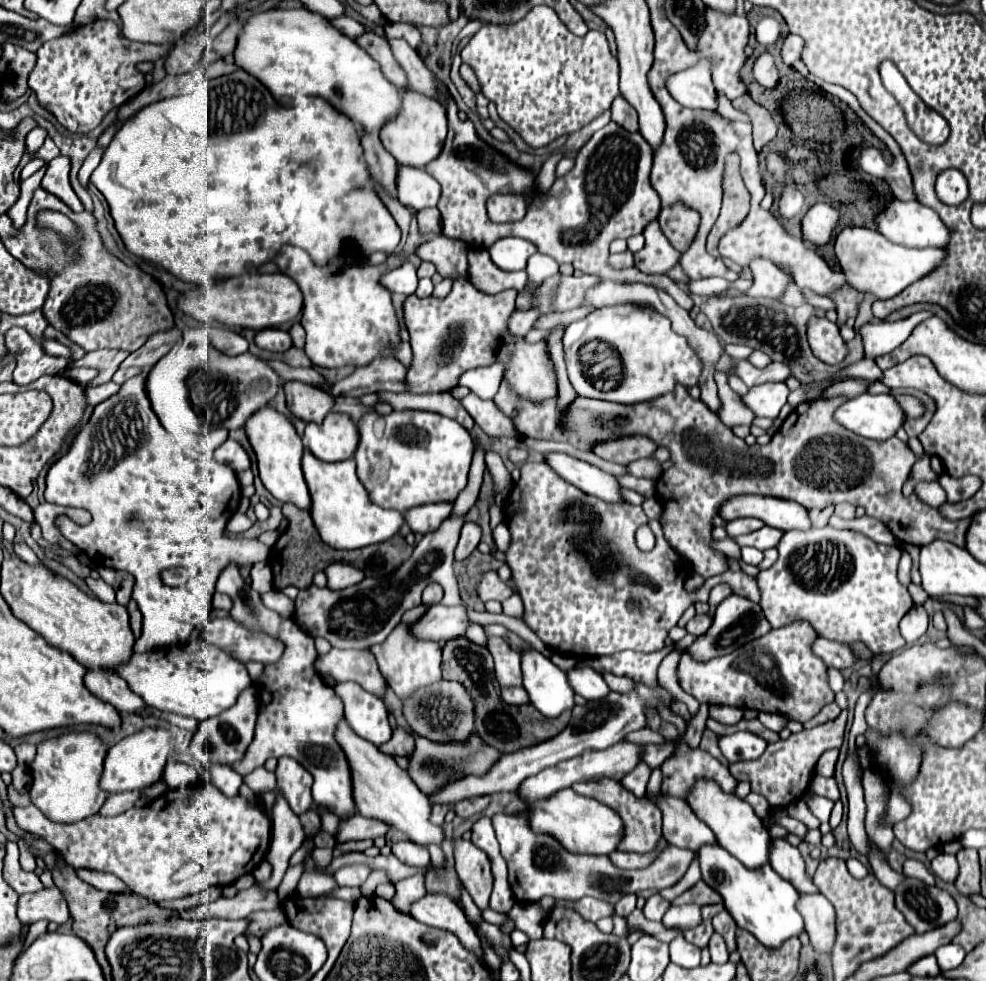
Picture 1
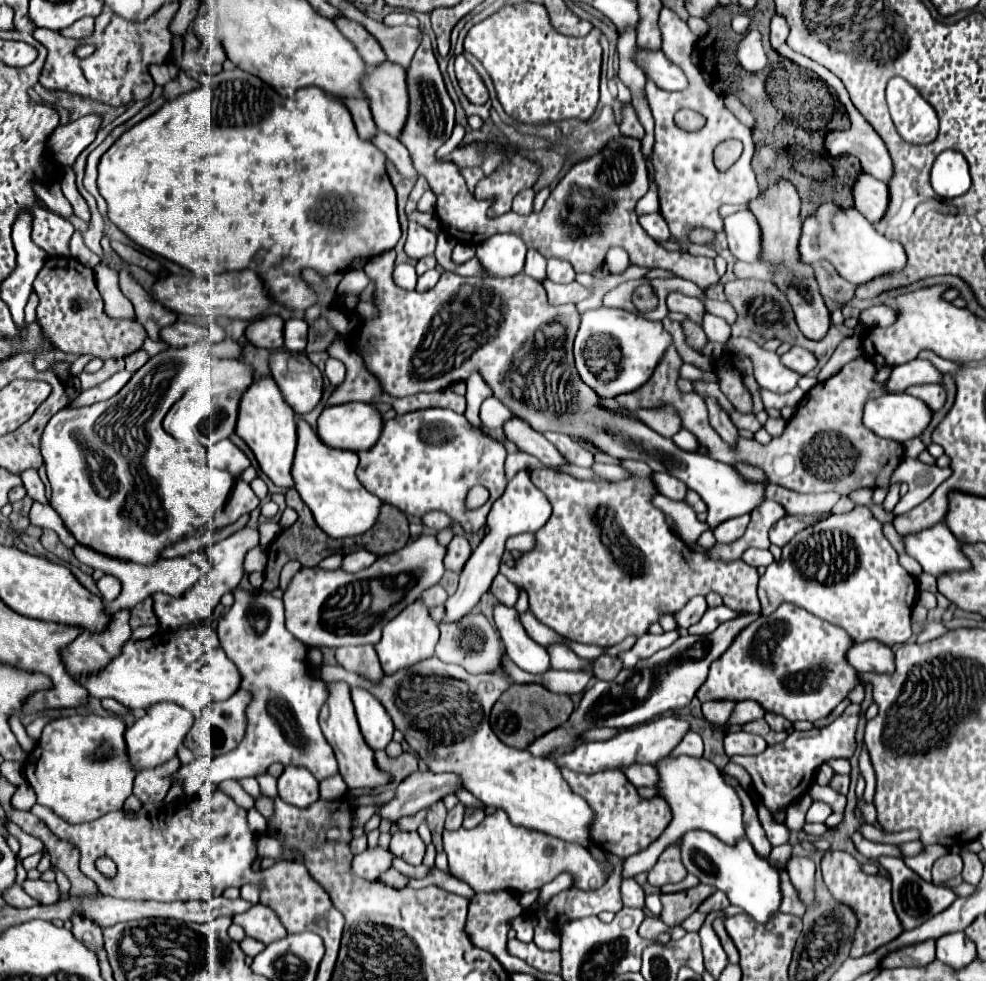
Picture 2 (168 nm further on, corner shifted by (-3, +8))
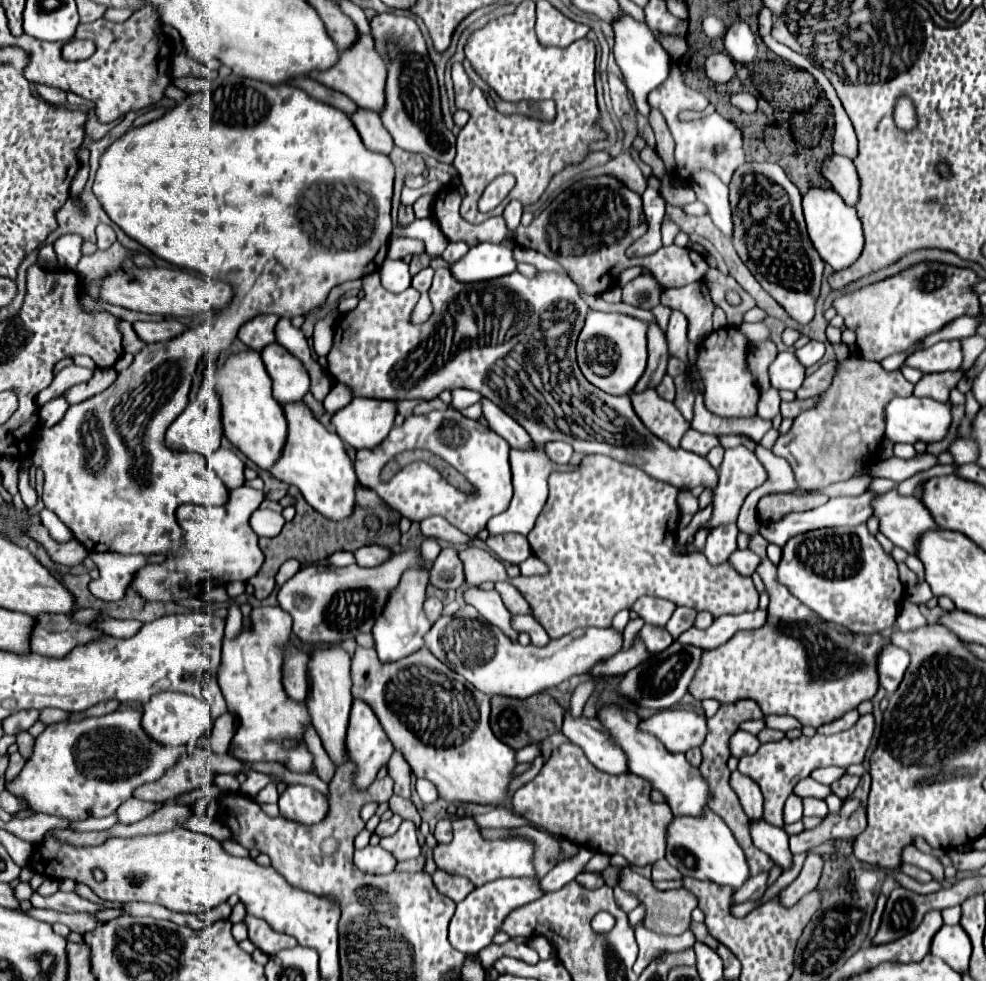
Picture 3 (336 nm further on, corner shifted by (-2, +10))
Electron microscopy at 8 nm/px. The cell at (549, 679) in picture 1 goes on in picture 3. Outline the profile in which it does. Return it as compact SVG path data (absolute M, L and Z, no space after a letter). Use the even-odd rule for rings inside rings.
M468 588L464 594L466 602L474 606L490 624L498 626L512 642L518 642L518 632L512 628L512 614L506 610L500 594L496 590L480 590L480 588Z

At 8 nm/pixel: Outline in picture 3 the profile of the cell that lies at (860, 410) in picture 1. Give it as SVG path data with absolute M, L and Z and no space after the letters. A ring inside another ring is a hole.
M908 396L908 398L892 398L888 402L888 406L884 408L884 422L886 422L886 440L890 442L938 442L946 436L948 426L952 422L950 416L950 404L942 404L936 402L932 398L916 398L916 396Z

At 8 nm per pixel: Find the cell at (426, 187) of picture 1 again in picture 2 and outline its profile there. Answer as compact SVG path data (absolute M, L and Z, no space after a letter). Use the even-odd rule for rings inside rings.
M379 132L379 134L373 138L371 144L377 146L377 148L387 156L387 160L391 160L391 162L397 166L397 170L399 170L401 174L405 174L405 176L409 176L409 178L415 176L415 170L413 170L413 166L411 166L409 152L405 150L405 146L403 146L397 138L393 138L393 136L385 134L385 132Z

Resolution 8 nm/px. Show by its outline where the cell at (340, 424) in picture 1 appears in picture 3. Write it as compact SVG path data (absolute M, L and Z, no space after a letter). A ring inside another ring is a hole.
M356 396L332 416L336 434L356 450L378 446L390 432L396 418L396 404Z

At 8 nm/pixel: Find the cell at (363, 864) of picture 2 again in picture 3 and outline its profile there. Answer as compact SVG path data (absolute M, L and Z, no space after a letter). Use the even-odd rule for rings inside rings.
M366 846L354 852L354 864L370 874L388 874L394 870L396 860L380 846Z

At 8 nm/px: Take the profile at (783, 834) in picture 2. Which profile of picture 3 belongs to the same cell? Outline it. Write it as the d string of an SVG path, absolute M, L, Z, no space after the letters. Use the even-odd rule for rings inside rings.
M736 770L736 772L732 772L730 786L732 786L734 792L738 794L740 804L742 804L742 808L744 808L744 812L748 814L748 818L750 818L752 822L762 820L764 796L762 796L758 784L752 782L748 776L744 776L744 774L740 774L740 772Z

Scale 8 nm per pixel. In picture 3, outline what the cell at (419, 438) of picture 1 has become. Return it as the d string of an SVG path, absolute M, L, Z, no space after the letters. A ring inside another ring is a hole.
M448 408L444 412L434 410L430 414L422 416L410 416L404 420L402 426L394 426L388 434L388 438L370 450L358 450L354 460L354 470L358 476L358 482L362 486L372 488L378 492L378 496L398 510L402 516L406 516L412 522L422 522L424 518L430 518L434 514L444 516L450 524L454 524L458 530L474 538L480 530L486 528L486 522L504 512L512 500L512 478L510 478L510 464L508 464L510 446L502 436L492 432L490 428L484 428L478 420L468 420L458 410ZM424 448L438 456L442 456L448 464L452 464L472 486L474 494L464 494L452 484L448 484L436 468L432 468L426 462L412 462L404 466L392 480L382 482L380 474L382 468L400 452Z

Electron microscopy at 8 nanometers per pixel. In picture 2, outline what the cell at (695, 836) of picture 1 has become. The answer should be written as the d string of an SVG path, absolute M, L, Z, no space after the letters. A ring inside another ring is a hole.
M633 764L633 766L623 766L621 772L627 776L627 780L641 788L641 786L651 786L655 788L657 784L657 772L653 766L645 766L645 764Z

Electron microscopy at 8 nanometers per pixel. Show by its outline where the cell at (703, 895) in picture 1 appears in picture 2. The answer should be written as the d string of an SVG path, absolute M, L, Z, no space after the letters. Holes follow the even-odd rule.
M699 884L699 886L691 888L691 890L683 890L683 892L675 892L675 894L661 894L661 904L663 904L661 920L667 926L679 926L713 892L715 892L713 886Z

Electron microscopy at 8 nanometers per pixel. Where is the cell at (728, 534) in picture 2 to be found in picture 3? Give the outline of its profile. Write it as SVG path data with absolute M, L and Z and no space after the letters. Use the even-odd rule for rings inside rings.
M732 522L732 524L726 524L726 526L714 528L708 534L708 540L706 540L706 546L704 546L704 556L708 556L710 564L720 564L720 562L730 558L730 554L738 548L736 546L738 532L740 530L738 530L736 522Z

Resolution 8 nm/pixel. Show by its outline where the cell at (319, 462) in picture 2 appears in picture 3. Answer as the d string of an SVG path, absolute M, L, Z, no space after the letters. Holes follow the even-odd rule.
M304 402L284 406L288 420L288 440L282 450L282 458L272 466L270 474L286 484L294 484L304 500L328 520L346 520L356 508L358 478L344 442L328 432L310 412Z

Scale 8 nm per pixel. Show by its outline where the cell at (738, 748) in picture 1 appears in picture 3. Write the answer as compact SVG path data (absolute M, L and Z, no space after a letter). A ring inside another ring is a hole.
M738 730L732 738L730 738L730 752L732 756L740 758L744 754L754 754L760 748L760 740L744 730Z

